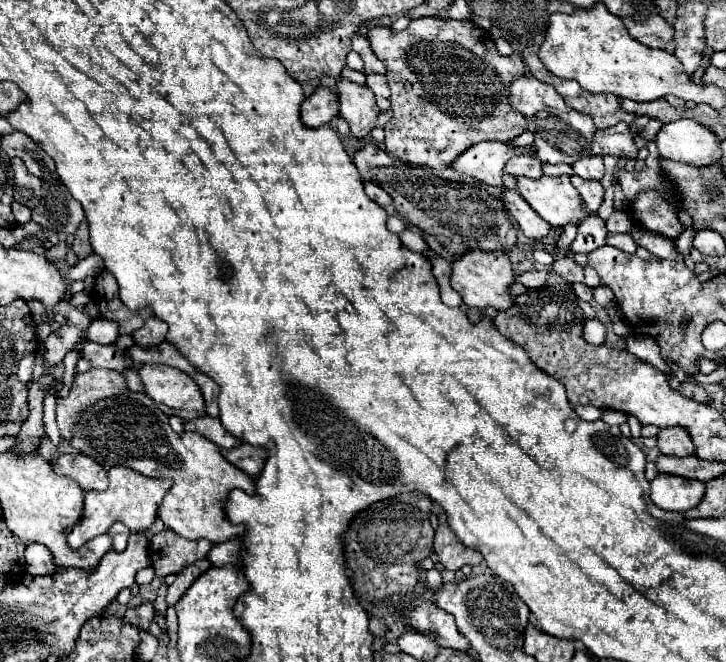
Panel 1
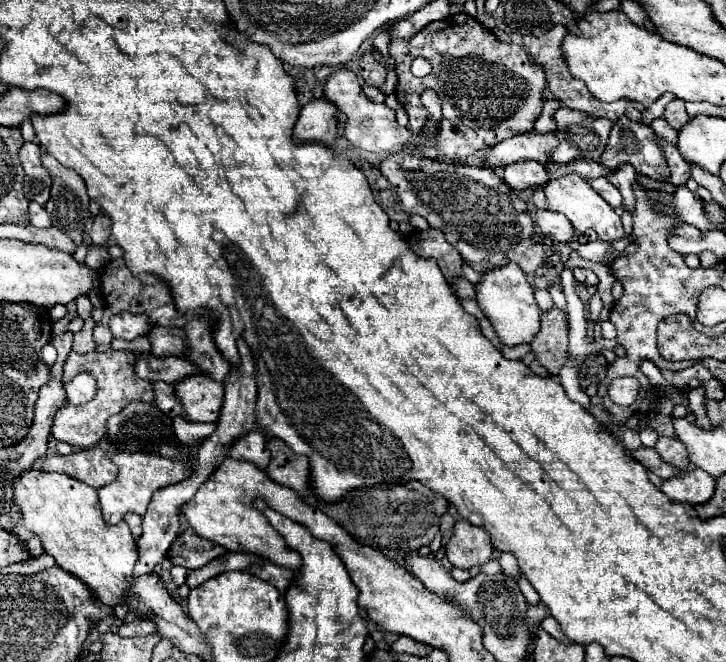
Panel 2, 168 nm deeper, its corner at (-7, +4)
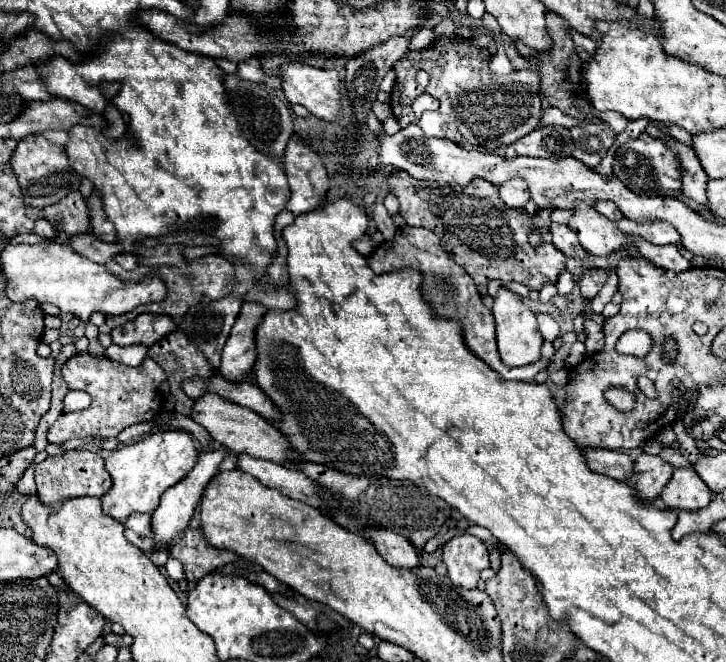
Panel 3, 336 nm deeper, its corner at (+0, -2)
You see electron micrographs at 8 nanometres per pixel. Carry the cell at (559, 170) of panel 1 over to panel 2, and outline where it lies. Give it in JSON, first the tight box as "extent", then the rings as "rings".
{"extent":[486,132,558,166],"rings":[[[524,132],[524,134],[516,134],[508,140],[502,140],[500,144],[492,146],[486,154],[486,162],[490,166],[506,166],[518,160],[538,160],[538,162],[546,163],[546,152],[552,152],[558,146],[556,136],[550,134],[536,134],[532,132]]]}

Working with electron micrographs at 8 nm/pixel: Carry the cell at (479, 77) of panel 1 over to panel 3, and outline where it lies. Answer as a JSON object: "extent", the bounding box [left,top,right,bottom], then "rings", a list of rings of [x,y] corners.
{"extent":[391,38,541,152],"rings":[[[453,38],[453,40],[435,40],[433,46],[429,46],[423,52],[407,52],[397,64],[395,64],[395,86],[391,92],[391,110],[401,128],[409,126],[415,122],[411,104],[413,100],[423,92],[423,88],[415,82],[415,74],[419,70],[425,70],[431,76],[431,84],[427,86],[427,92],[441,102],[441,108],[435,112],[435,120],[429,122],[429,136],[439,136],[439,138],[449,138],[451,142],[457,142],[459,146],[483,146],[487,152],[495,152],[499,146],[509,146],[529,134],[531,130],[537,128],[541,120],[541,98],[539,98],[539,82],[537,82],[537,70],[515,70],[509,76],[497,76],[491,74],[489,70],[489,52],[487,50],[477,50],[471,46],[469,40],[463,38]]]}

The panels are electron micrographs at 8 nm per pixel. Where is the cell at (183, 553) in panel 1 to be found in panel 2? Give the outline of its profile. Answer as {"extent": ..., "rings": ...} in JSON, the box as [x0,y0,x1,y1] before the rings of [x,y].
{"extent":[168,528,226,570],"rings":[[[186,528],[170,546],[168,550],[168,560],[174,566],[184,566],[188,570],[200,568],[208,564],[210,560],[224,556],[226,548],[212,544],[210,540],[200,538],[192,528]]]}

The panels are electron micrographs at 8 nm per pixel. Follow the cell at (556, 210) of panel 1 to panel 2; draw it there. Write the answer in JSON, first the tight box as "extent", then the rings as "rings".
{"extent":[542,174,624,242],"rings":[[[566,174],[562,178],[546,182],[542,190],[544,190],[546,202],[548,202],[548,210],[564,214],[572,222],[572,226],[578,234],[586,234],[588,230],[594,230],[598,234],[598,238],[604,242],[616,242],[616,240],[624,238],[624,228],[622,228],[620,216],[608,206],[608,202],[600,194],[596,194],[586,184],[584,178],[580,178],[576,174]]]}

